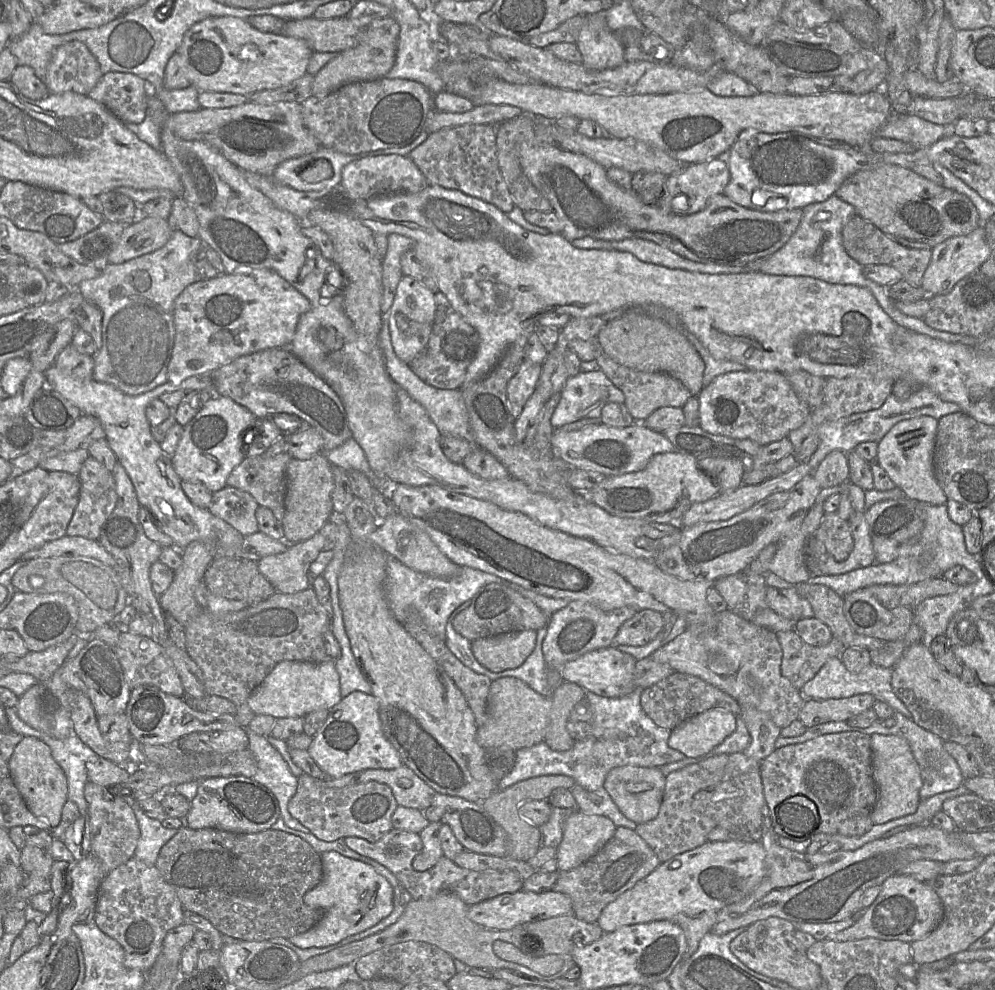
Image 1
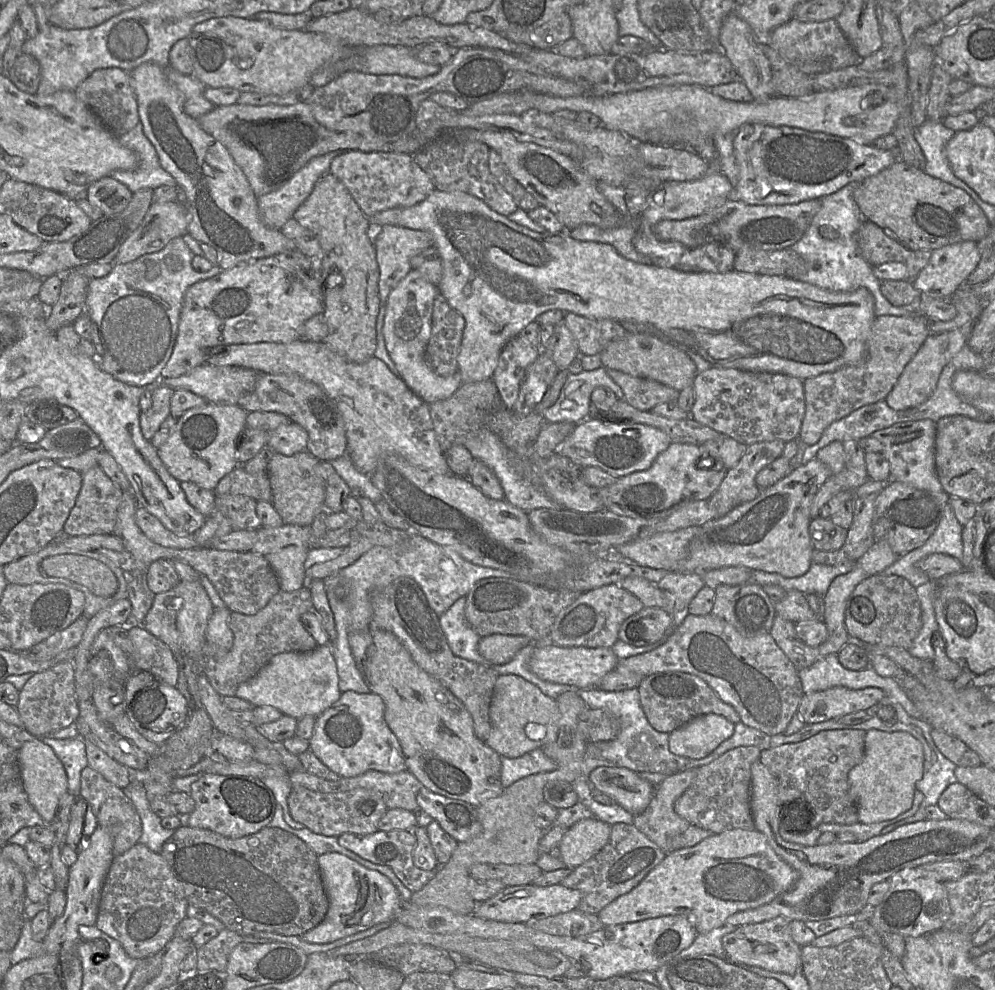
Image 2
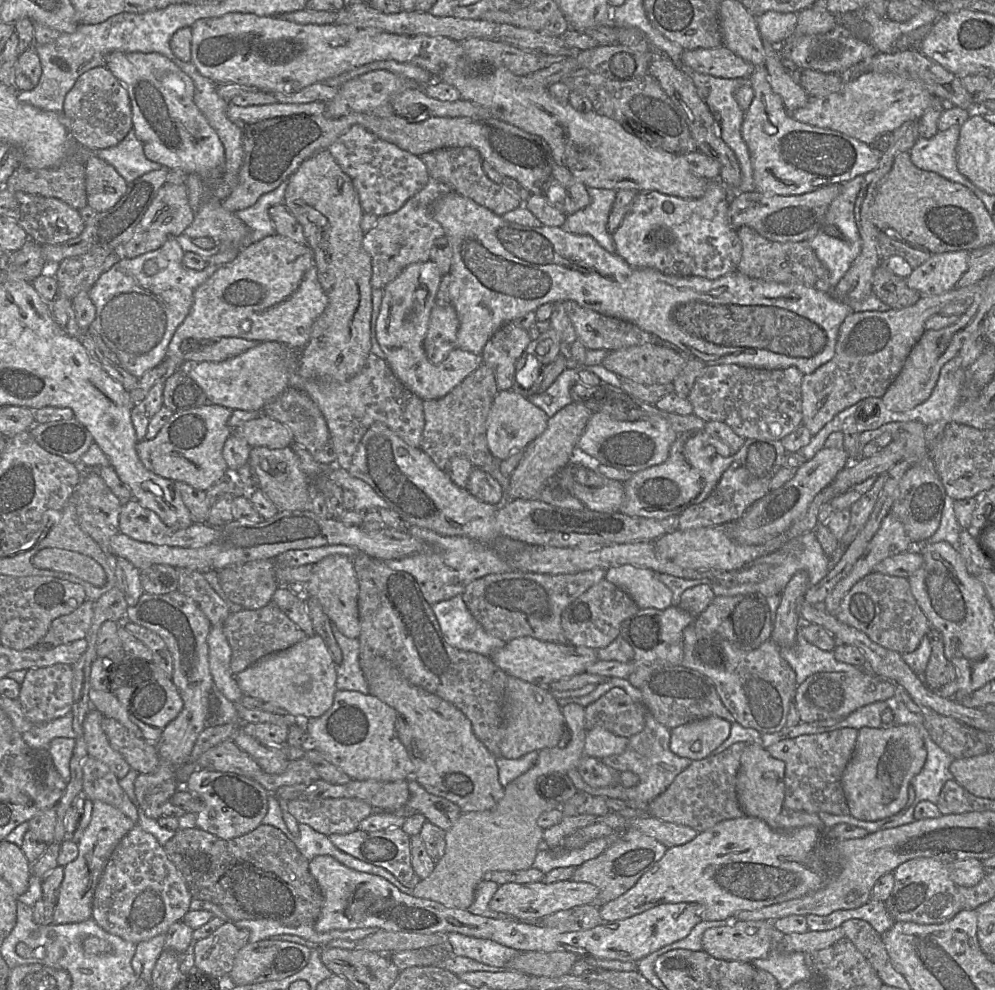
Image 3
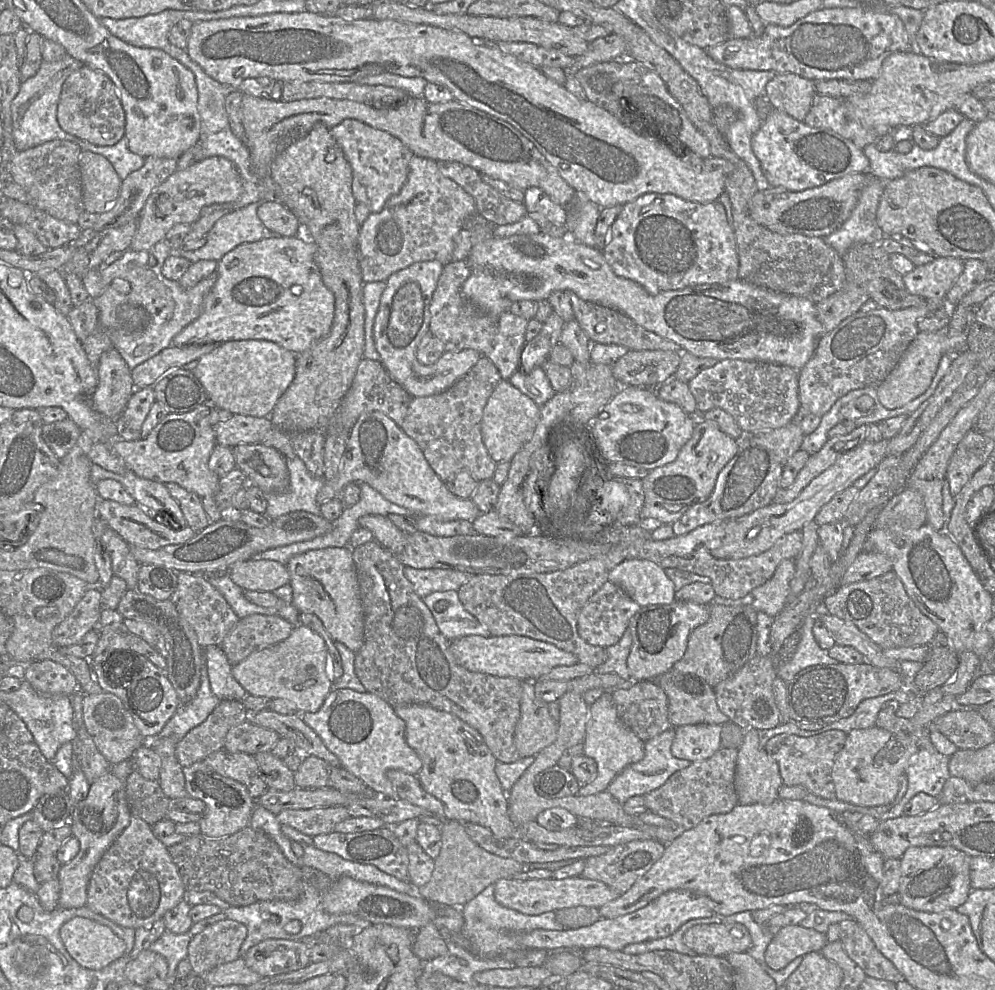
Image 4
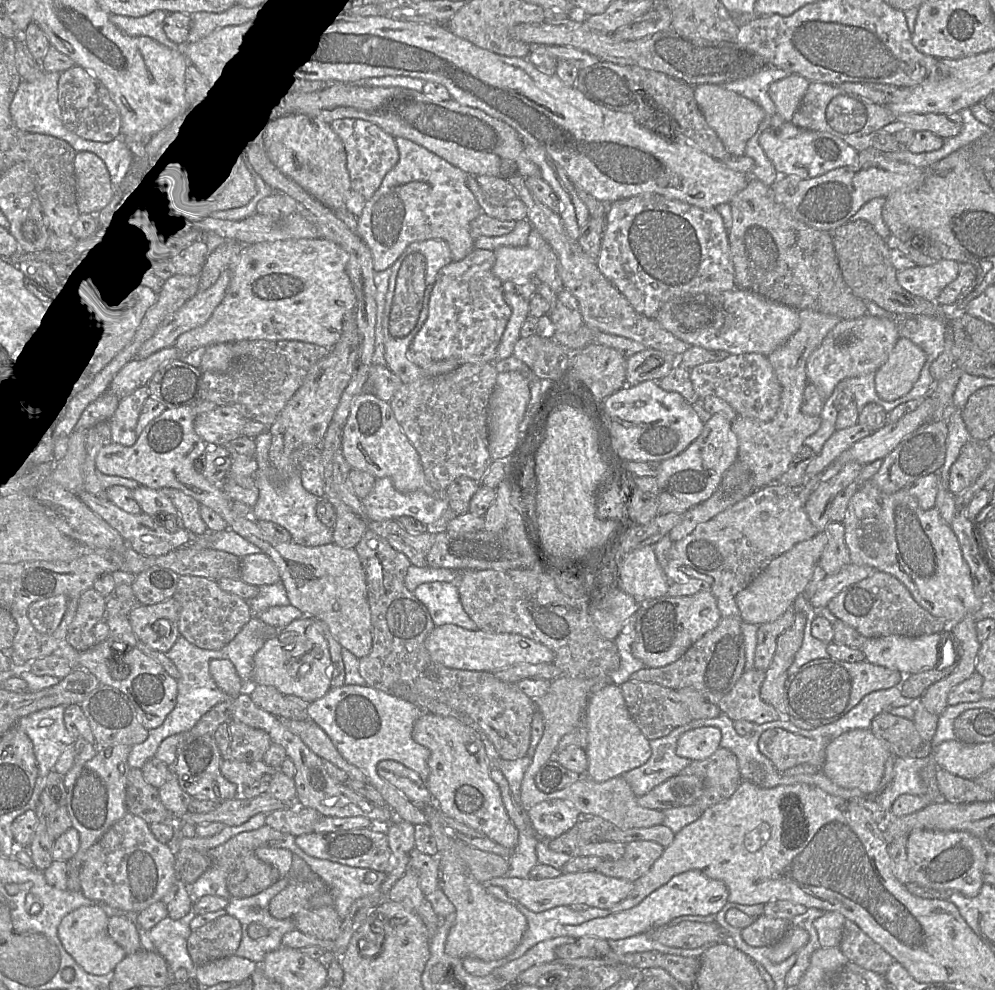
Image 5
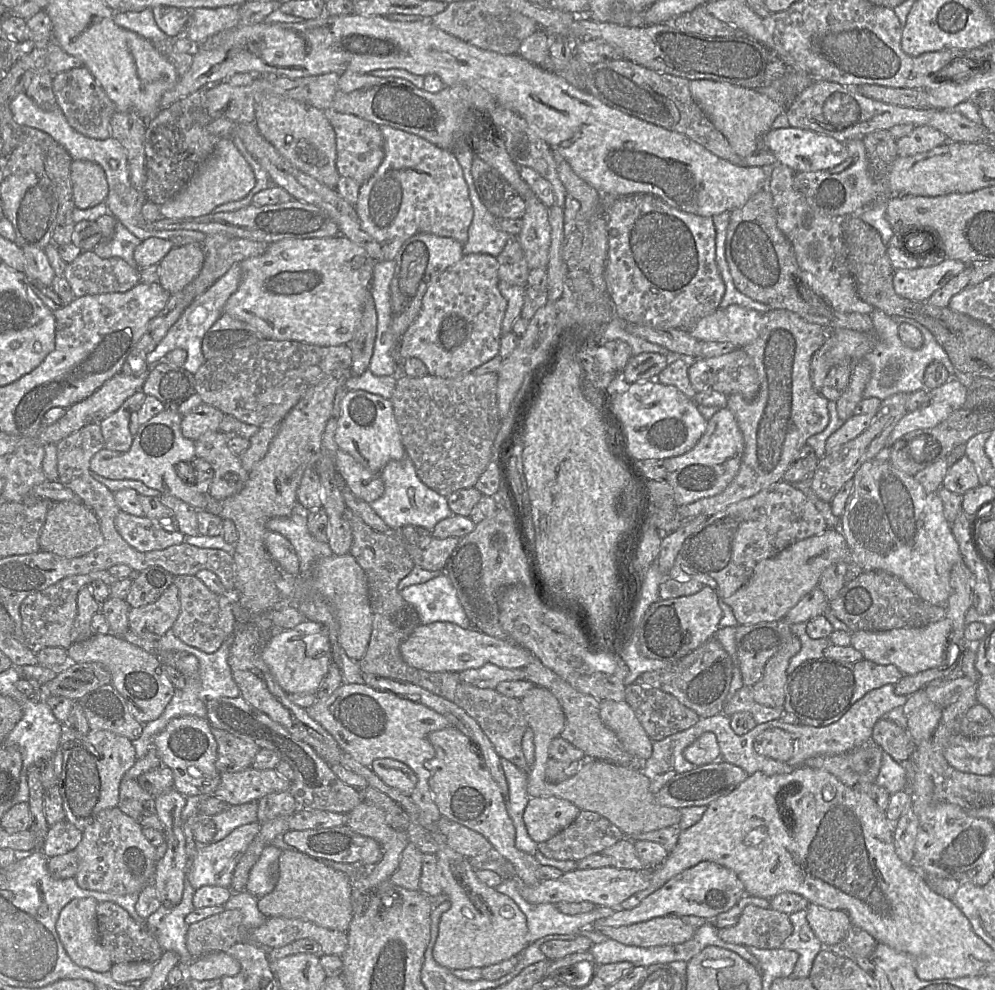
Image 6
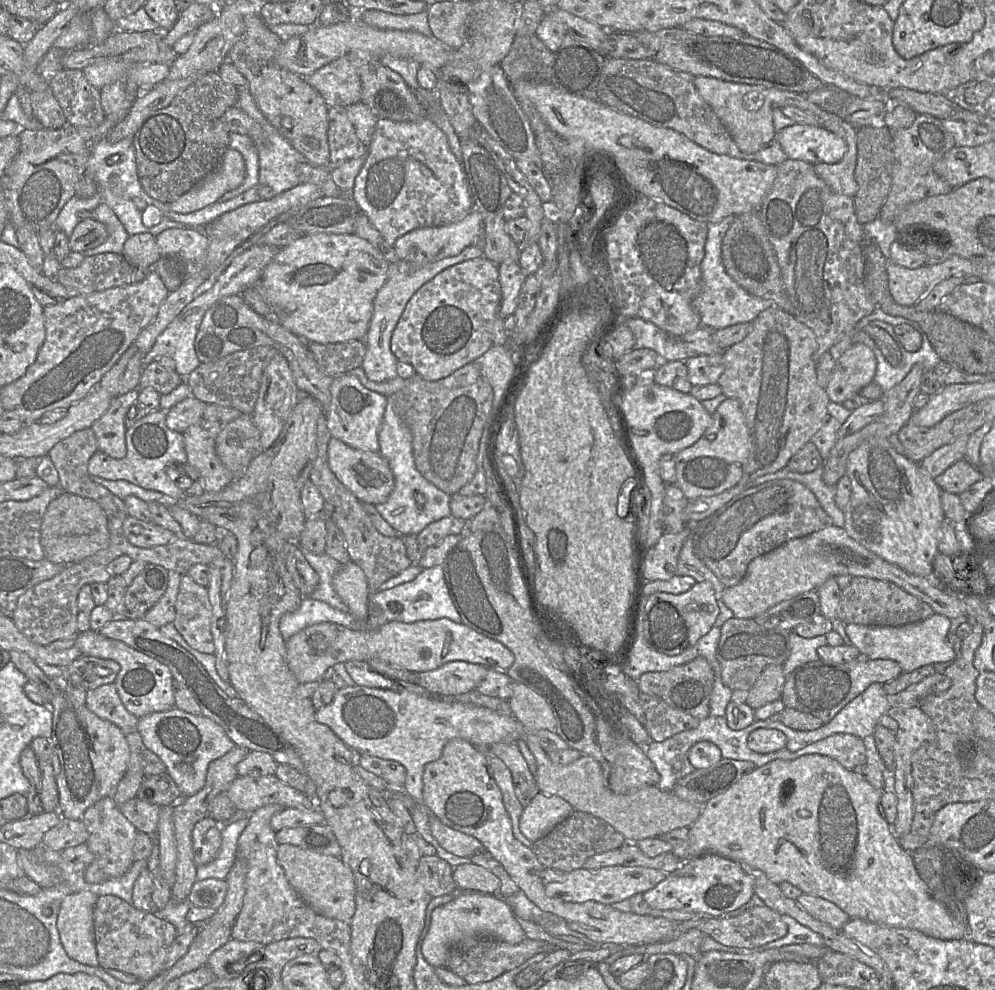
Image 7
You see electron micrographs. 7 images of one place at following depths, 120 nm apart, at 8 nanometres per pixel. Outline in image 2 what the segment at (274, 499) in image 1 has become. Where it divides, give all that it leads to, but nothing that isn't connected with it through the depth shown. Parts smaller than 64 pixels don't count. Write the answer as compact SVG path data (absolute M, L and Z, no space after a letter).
M238 465L218 482L213 490L216 496L245 495L255 501L272 502L272 490L267 473L252 475Z

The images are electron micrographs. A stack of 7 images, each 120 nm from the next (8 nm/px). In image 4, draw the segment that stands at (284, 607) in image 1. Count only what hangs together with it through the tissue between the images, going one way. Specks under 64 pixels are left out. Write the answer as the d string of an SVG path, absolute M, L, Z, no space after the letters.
M252 614L238 620L220 647L233 667L250 654L285 640L293 628L290 622L278 615Z

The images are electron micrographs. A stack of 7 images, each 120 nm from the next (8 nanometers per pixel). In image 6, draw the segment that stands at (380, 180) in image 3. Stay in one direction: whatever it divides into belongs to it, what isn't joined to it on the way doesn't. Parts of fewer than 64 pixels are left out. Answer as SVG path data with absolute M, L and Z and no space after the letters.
M329 112L329 120L336 134L338 173L362 185L374 175L385 157L384 139L380 128L352 114Z

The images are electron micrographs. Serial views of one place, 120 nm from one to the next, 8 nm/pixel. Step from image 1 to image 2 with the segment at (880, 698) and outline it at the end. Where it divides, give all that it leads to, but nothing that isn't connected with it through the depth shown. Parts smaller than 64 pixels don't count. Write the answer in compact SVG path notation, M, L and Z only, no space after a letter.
M829 654L810 667L798 671L804 694L842 686L851 690L868 687L883 690L887 697L893 698L913 718L921 719L921 713L907 697L899 683L890 677L878 675L871 667L853 671L844 668L837 654Z

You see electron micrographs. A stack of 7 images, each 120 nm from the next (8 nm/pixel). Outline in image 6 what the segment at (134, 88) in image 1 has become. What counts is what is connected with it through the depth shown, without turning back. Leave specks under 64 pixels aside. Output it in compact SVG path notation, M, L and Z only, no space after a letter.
M81 66L53 75L53 90L58 107L68 124L86 137L104 140L111 136L110 120L116 111L114 103L98 84L88 68Z

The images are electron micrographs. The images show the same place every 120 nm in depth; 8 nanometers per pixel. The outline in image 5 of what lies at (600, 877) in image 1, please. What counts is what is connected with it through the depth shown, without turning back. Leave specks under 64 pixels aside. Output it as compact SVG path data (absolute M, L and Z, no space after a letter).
M632 841L626 843L625 852L620 859L603 860L595 871L634 882L652 867L663 851L664 847L654 841Z

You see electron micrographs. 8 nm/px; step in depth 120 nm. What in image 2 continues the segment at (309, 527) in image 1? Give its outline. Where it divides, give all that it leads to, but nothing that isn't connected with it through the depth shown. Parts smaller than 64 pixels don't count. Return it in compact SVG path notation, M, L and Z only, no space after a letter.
M309 452L293 456L275 453L268 463L266 473L272 490L272 504L283 523L311 526L315 516L324 510L325 485L320 474L320 461Z

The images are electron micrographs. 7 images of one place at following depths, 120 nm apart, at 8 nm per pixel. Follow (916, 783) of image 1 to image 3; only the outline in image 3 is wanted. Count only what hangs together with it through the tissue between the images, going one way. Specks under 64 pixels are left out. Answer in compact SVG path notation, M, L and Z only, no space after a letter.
M913 725L859 729L853 756L841 778L850 815L873 822L894 816L904 809L911 780L922 770L926 756L919 730Z

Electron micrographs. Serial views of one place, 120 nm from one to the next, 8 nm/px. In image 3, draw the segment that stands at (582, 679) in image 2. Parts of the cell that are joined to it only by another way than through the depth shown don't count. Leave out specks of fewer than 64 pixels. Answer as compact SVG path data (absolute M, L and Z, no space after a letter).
M530 636L519 637L506 642L506 644L502 648L492 653L490 659L497 667L499 667L509 676L514 676L526 682L547 687L552 682L555 682L562 678L585 672L588 666L598 661L597 650L595 649L585 646L573 646L571 644L561 645L551 642L545 642Z

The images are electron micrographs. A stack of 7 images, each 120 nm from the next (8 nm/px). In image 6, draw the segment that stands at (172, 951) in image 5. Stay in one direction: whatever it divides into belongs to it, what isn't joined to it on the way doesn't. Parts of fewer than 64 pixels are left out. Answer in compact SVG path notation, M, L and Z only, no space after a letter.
M185 879L181 902L173 908L161 905L146 919L147 928L154 934L163 951L175 952L182 965L187 965L195 959L186 948L188 925L185 922L185 917L195 909L194 892L189 879Z

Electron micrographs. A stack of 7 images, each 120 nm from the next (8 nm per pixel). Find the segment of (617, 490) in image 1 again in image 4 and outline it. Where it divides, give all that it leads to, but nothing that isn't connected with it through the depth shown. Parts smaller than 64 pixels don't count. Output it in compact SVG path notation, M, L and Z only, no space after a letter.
M705 419L697 422L692 437L676 460L651 470L642 479L645 499L641 519L656 519L662 525L672 525L689 508L705 502L714 490L718 474L737 452L737 441L721 431L716 422Z

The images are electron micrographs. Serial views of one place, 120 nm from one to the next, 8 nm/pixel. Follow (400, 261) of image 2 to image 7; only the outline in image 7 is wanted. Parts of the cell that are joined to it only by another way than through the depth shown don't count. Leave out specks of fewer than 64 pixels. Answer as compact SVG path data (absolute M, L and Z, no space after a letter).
M428 117L411 122L378 119L365 163L357 175L350 196L390 246L415 229L457 222L473 209L465 169L451 151L447 136Z

